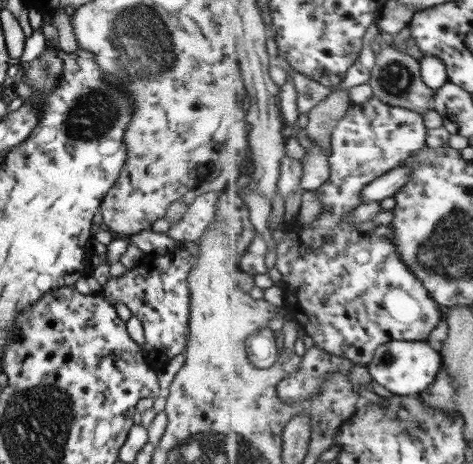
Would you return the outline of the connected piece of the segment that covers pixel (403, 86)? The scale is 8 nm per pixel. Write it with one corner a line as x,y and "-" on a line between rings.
386,46
378,49
377,62
369,82
373,96
391,106
402,106
425,114
436,108
436,90
432,89
422,77
421,60
406,54
404,50

